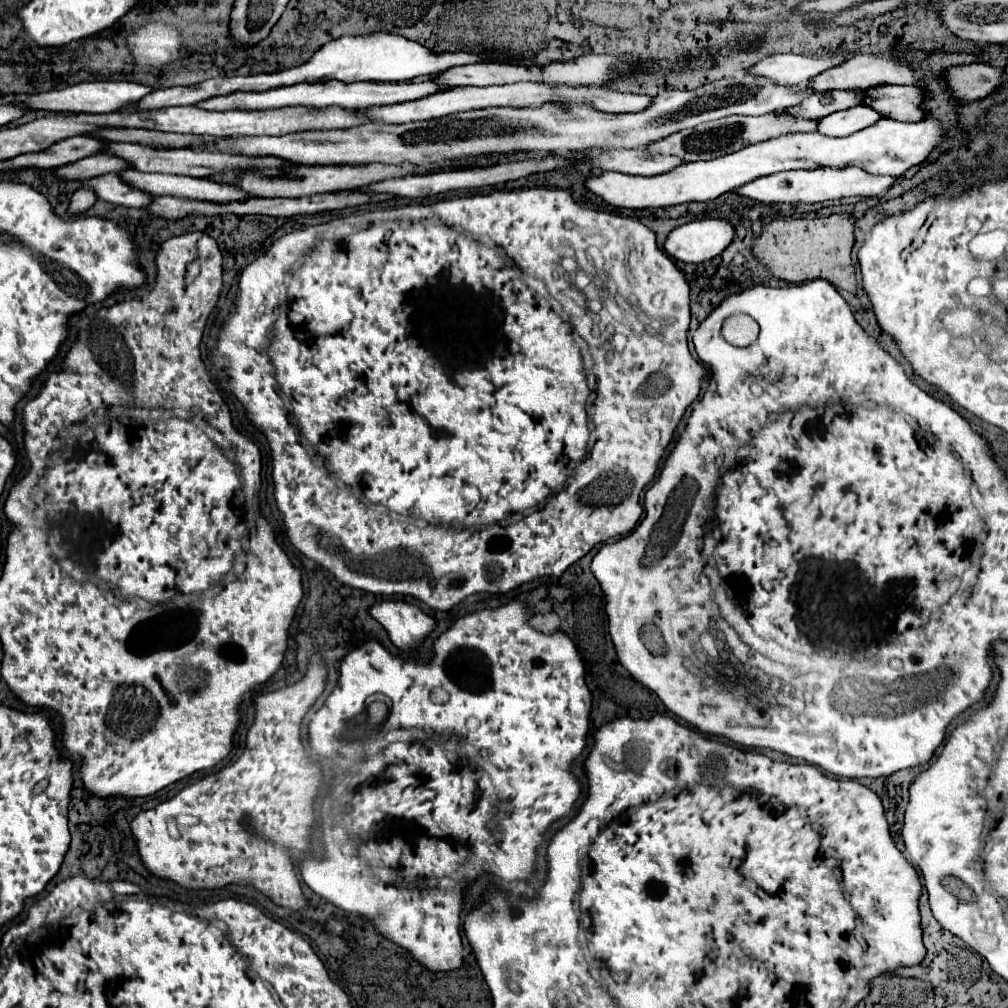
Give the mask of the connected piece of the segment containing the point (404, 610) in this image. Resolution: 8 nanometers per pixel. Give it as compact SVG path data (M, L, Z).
M406 600L376 602L370 614L386 628L392 644L404 652L416 648L436 624L434 618Z

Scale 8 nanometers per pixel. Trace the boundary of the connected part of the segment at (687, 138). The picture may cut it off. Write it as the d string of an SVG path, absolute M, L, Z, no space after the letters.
M770 112L764 116L726 116L714 122L700 124L690 130L676 132L664 140L658 140L646 146L646 150L658 152L658 154L674 154L674 156L680 156L684 162L714 160L714 158L738 152L750 144L770 140L774 136L788 136L794 132L814 132L816 126L818 126L818 120L800 120L800 116L788 116L788 114L778 114L778 112Z

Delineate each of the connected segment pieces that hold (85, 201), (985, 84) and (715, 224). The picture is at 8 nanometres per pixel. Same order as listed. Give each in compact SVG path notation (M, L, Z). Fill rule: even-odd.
M78 188L72 198L70 198L70 204L68 204L68 214L82 214L86 212L92 204L96 202L96 196L92 190L88 188Z
M990 64L954 66L946 72L946 82L960 102L982 100L1004 84L1004 70Z
M694 220L674 228L664 242L664 250L680 262L698 264L718 256L732 236L734 228L726 220Z

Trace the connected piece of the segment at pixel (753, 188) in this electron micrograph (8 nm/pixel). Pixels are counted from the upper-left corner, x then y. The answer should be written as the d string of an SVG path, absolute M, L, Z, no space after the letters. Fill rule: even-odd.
M814 168L814 170L794 170L794 172L776 172L770 176L756 178L736 192L770 204L770 202L824 202L824 200L840 200L848 196L878 196L880 192L888 190L898 178L896 176L870 176L862 172L862 168Z

